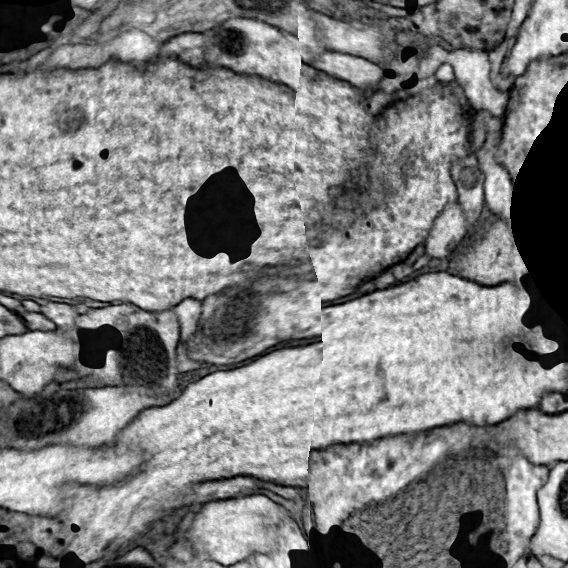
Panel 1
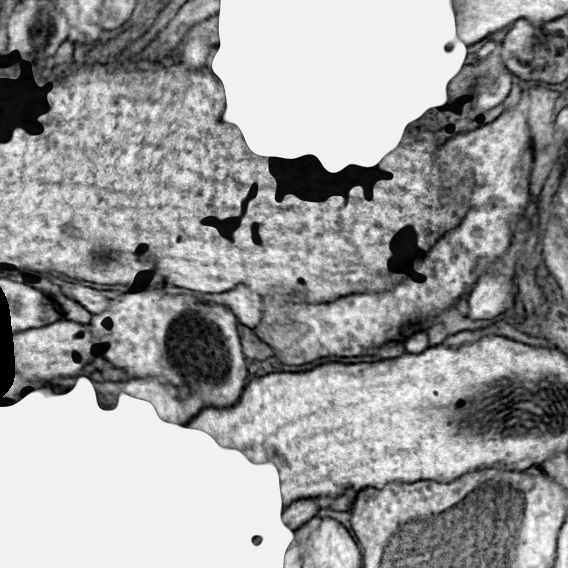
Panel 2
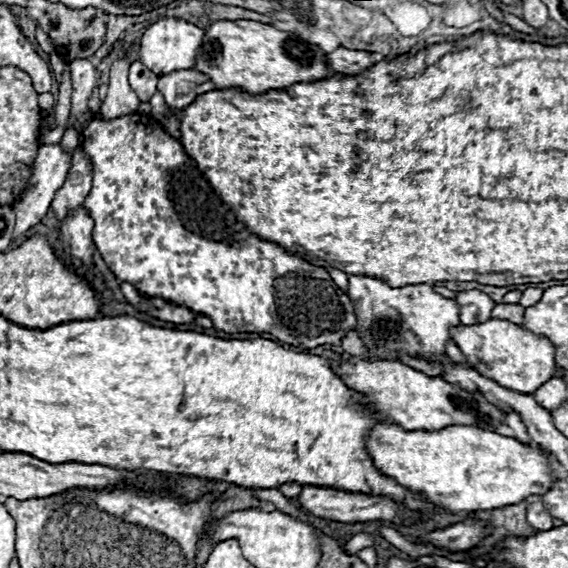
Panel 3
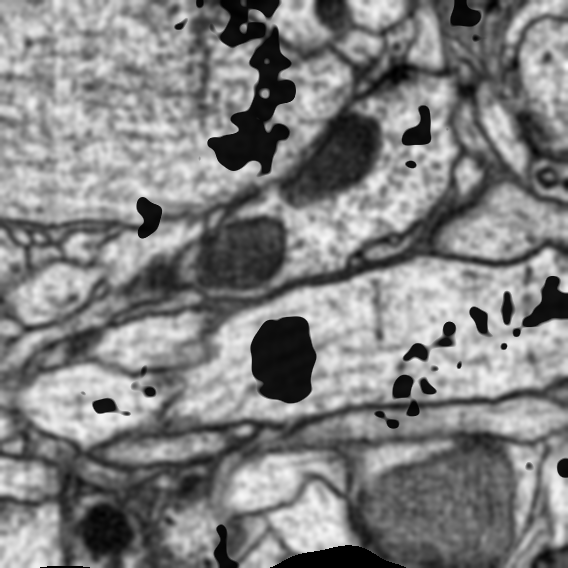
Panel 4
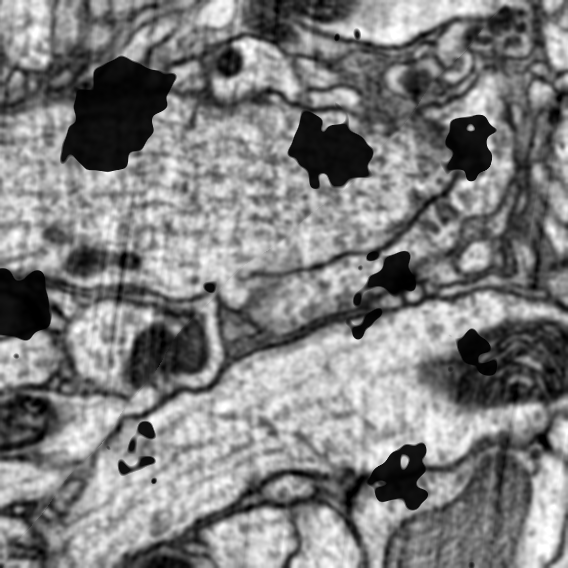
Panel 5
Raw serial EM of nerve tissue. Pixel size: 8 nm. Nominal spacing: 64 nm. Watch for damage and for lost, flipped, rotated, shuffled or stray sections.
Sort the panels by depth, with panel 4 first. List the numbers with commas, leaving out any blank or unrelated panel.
4, 3, 1, 2, 5

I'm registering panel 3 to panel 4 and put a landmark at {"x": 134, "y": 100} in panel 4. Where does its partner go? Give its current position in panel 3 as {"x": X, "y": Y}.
{"x": 423, "y": 163}

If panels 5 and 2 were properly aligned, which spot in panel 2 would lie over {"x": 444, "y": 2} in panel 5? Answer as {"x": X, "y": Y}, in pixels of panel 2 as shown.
{"x": 513, "y": 0}

